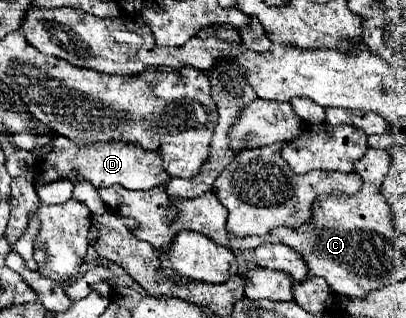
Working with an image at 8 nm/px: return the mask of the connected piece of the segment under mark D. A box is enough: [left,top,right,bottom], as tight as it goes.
[36,137,170,189]

